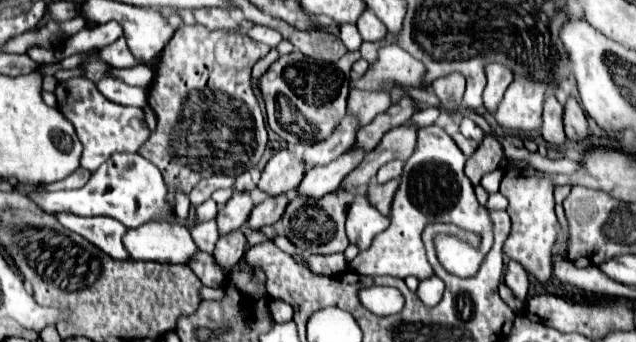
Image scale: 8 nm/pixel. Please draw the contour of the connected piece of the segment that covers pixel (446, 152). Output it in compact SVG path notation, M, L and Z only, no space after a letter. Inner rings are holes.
M420 128L416 150L404 164L402 180L390 206L390 226L374 238L370 250L360 252L350 262L350 270L362 276L390 274L396 278L416 276L418 280L424 280L434 274L422 244L422 232L426 224L452 222L462 226L462 230L480 234L482 238L492 234L490 216L486 214L486 208L478 204L474 188L464 174L464 164L466 158L460 154L460 148L442 128Z

